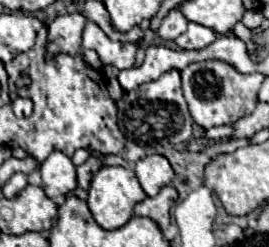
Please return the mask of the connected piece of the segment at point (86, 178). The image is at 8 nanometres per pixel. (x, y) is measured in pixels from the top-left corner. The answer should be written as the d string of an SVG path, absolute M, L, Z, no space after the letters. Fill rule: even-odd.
M89 158L85 164L81 164L81 166L77 168L77 182L79 182L79 186L81 186L83 190L89 188L89 182L91 182L93 174L95 174L99 168L101 168L101 160L99 160L99 158Z

